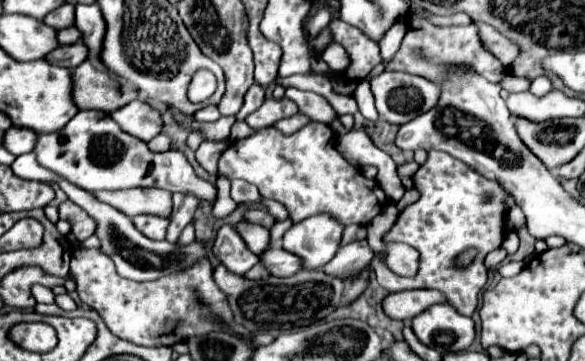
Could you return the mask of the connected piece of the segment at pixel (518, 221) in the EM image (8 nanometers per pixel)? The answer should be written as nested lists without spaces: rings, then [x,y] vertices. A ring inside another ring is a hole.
[[[514,206],[514,208],[508,212],[508,222],[510,222],[510,230],[512,230],[512,232],[518,232],[518,230],[526,224],[524,212],[522,212],[518,206]]]

